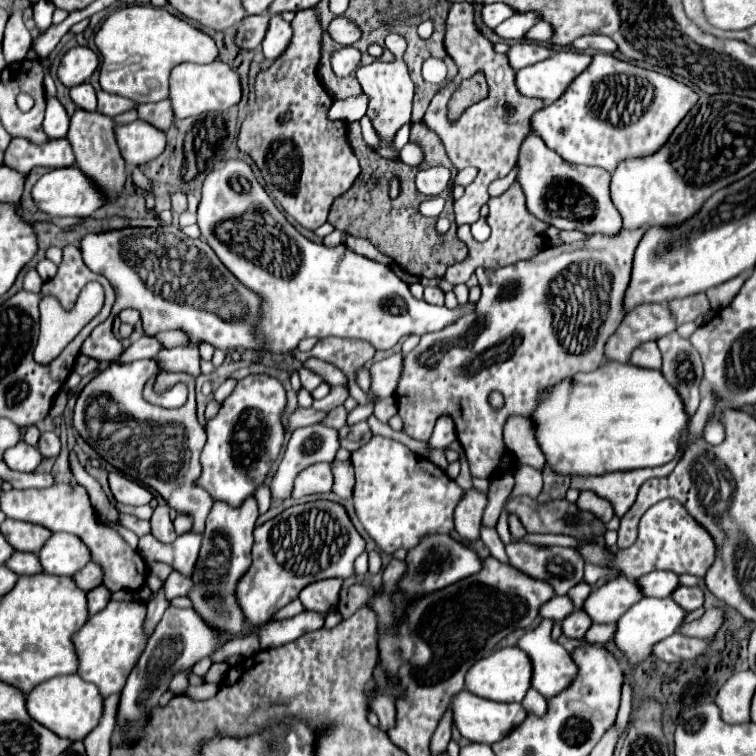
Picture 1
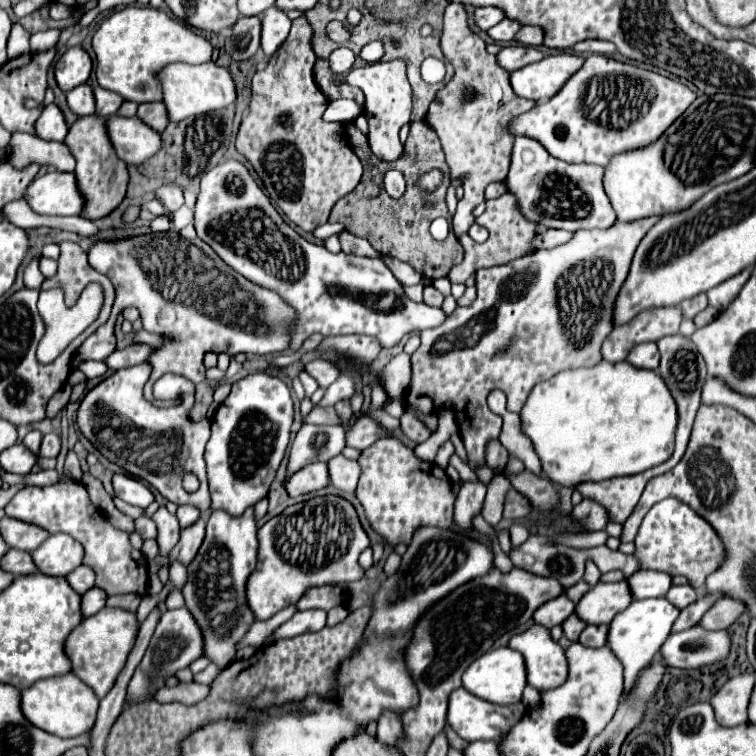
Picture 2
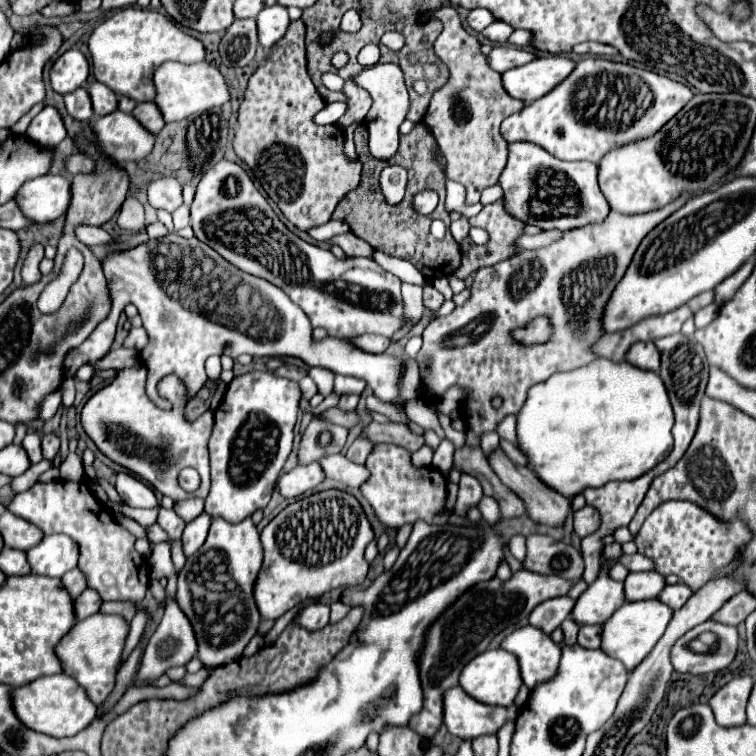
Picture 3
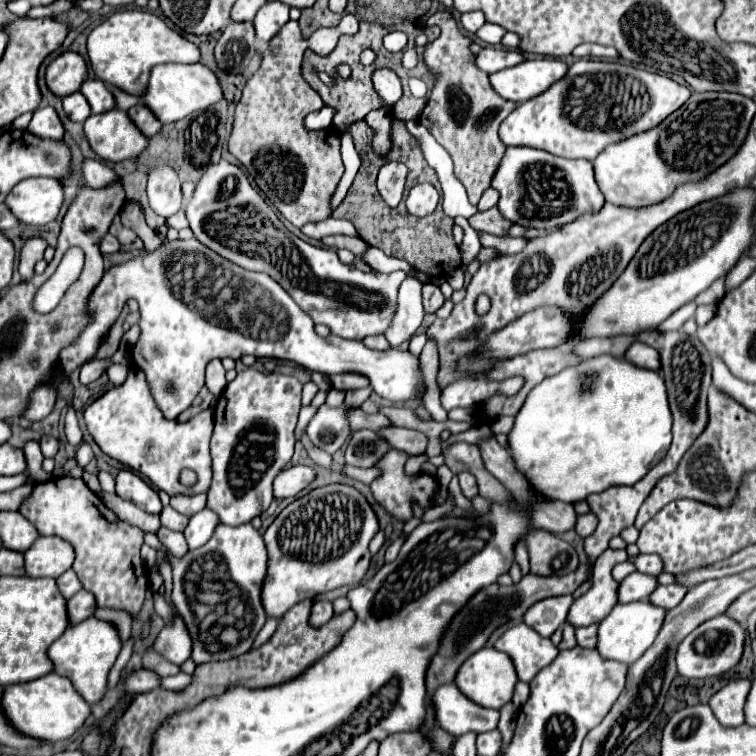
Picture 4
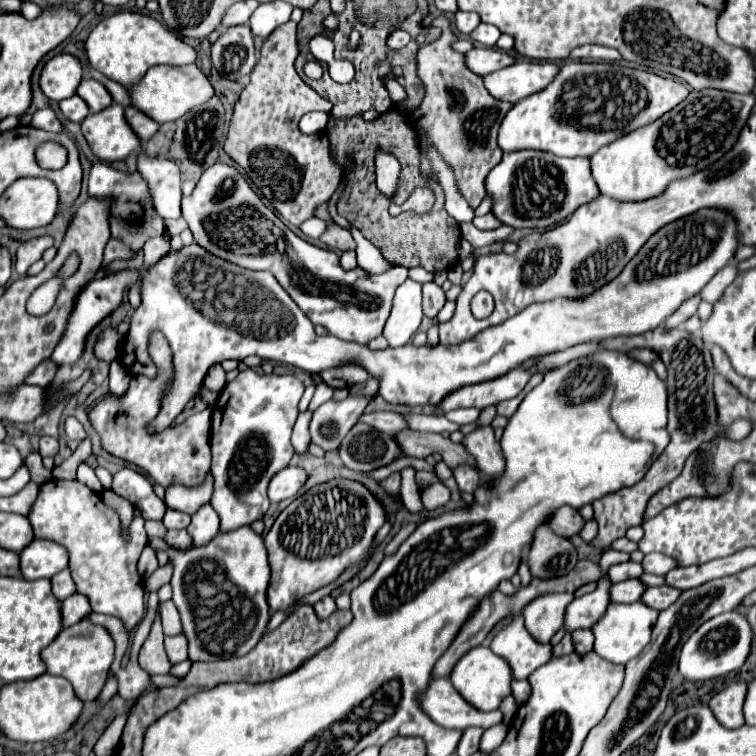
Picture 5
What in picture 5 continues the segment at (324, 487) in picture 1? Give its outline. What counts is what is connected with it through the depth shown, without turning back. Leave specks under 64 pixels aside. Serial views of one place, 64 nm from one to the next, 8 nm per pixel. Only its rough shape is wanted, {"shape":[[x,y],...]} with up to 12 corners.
{"shape":[[288,466],[270,480],[270,502],[296,496],[306,484],[304,468]]}

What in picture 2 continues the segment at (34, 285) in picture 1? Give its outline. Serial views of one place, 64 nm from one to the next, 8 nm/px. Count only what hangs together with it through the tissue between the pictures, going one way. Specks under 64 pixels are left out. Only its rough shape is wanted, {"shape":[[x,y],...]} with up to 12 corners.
{"shape":[[38,260],[26,266],[24,286],[36,290],[44,282]]}

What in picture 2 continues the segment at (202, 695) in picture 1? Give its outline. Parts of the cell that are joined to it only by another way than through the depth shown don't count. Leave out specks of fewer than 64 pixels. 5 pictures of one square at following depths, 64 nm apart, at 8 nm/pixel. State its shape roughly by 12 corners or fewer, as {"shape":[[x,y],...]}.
{"shape":[[192,682],[160,688],[158,702],[198,704],[210,686]]}

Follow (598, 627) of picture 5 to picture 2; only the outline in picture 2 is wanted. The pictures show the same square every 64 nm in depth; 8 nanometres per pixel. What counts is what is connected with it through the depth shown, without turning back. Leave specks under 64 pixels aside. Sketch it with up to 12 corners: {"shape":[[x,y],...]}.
{"shape":[[634,600],[612,620],[608,648],[624,666],[624,696],[652,662],[680,610]]}

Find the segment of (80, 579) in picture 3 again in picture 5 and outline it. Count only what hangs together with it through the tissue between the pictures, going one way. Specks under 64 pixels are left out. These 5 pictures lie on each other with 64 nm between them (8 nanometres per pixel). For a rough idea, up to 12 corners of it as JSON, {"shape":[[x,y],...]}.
{"shape":[[68,568],[52,576],[52,592],[66,600],[76,592]]}

